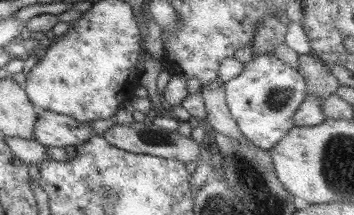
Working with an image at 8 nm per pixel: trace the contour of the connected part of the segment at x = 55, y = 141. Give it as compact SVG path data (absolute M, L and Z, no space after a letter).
M42 108L37 109L37 114L34 139L47 148L64 147L70 150L97 135L89 122L75 121L72 117Z

